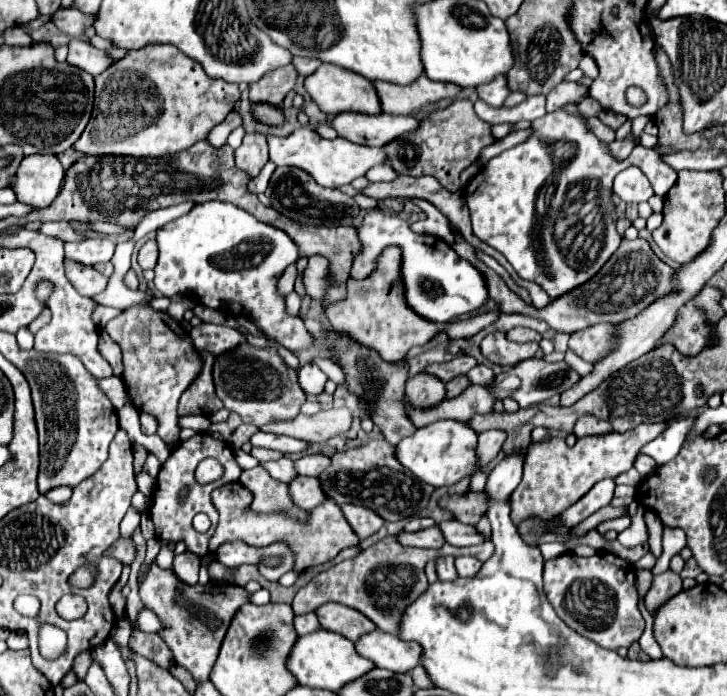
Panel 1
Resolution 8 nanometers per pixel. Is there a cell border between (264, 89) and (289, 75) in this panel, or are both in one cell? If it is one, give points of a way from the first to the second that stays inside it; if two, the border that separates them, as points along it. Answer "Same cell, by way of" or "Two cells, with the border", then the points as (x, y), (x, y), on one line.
Same cell, by way of (276, 81)

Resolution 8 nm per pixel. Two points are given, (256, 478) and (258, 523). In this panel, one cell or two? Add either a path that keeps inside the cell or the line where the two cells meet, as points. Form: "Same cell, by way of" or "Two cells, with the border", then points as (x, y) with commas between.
Two cells, with the border (239, 481), (241, 481), (241, 484), (246, 485), (253, 493), (254, 500), (252, 501), (251, 508), (254, 511), (260, 513), (282, 511), (286, 516)

